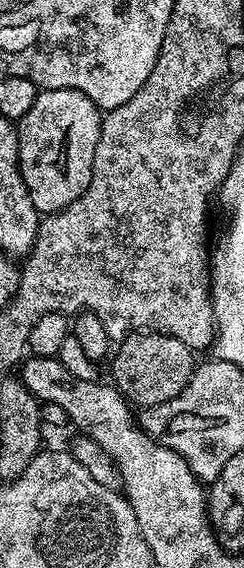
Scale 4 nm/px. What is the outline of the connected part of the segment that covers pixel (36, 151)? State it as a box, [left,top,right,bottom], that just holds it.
[18,90,102,216]

